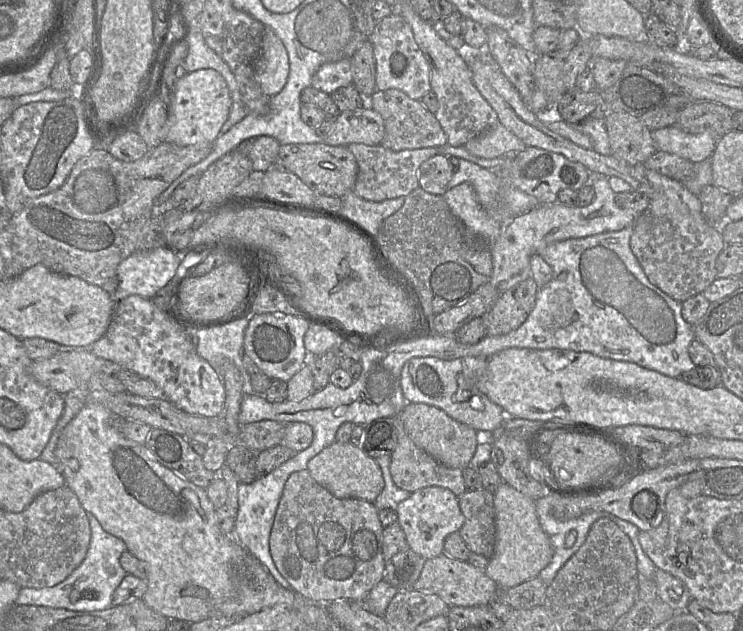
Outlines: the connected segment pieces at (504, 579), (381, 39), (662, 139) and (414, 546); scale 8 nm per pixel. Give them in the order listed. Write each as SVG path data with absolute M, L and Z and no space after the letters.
M502 482L494 492L496 540L493 555L485 569L499 587L509 589L538 577L554 554L547 534L543 531L533 499Z
M392 13L378 21L367 40L373 46L377 91L398 89L411 99L419 101L431 91L430 66L415 42L411 27L398 13Z
M672 125L652 131L652 138L657 150L696 163L711 157L719 137L711 130L693 134Z
M439 486L424 487L411 493L409 498L398 504L396 513L408 548L424 560L442 554L446 537L459 532L465 522L458 497L451 490Z

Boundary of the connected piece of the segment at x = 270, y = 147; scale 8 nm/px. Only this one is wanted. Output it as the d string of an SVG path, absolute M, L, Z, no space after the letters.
M264 135L244 140L235 150L251 160L254 171L266 172L272 167L278 167L276 165L280 146L276 139Z

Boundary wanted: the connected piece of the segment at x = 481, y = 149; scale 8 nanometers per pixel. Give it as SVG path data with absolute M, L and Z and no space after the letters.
M500 123L470 139L464 147L474 156L493 159L516 154L527 148L525 143Z

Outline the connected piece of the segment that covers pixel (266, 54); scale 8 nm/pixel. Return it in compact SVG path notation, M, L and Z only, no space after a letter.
M265 27L260 54L254 62L255 80L262 92L271 97L284 88L288 74L287 50L275 33Z

